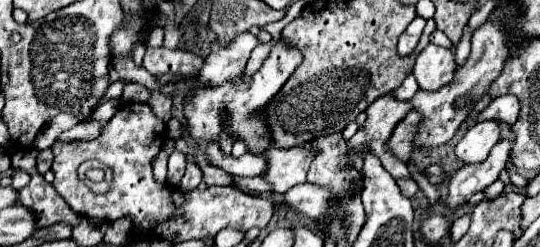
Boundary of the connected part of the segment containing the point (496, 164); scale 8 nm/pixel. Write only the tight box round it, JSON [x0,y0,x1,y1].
[445,140,511,210]

